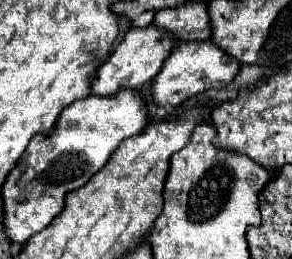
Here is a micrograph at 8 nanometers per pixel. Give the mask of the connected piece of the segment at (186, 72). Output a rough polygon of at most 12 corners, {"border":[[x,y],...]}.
{"border":[[213,41],[181,43],[155,77],[157,105],[229,85],[241,63]]}

